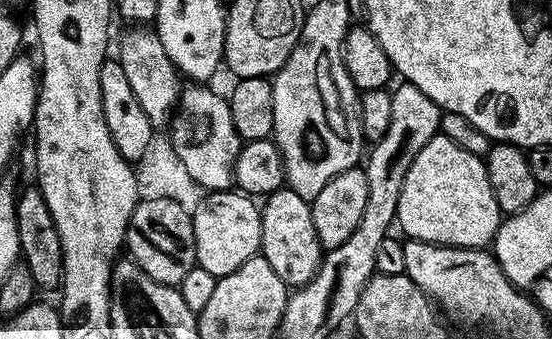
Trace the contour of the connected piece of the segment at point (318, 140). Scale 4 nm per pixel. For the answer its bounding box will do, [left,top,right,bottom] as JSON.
[272,32,364,200]

